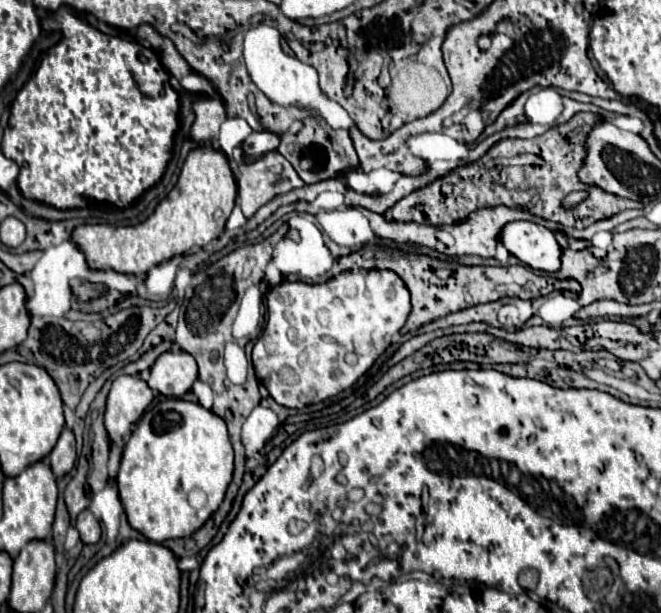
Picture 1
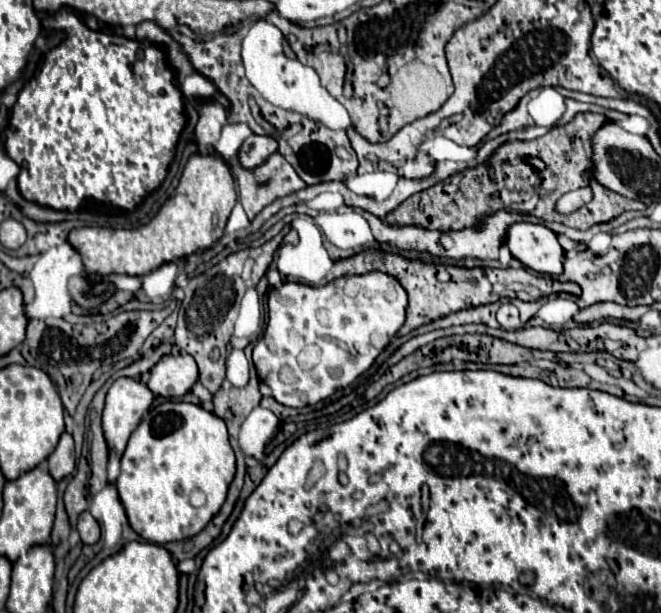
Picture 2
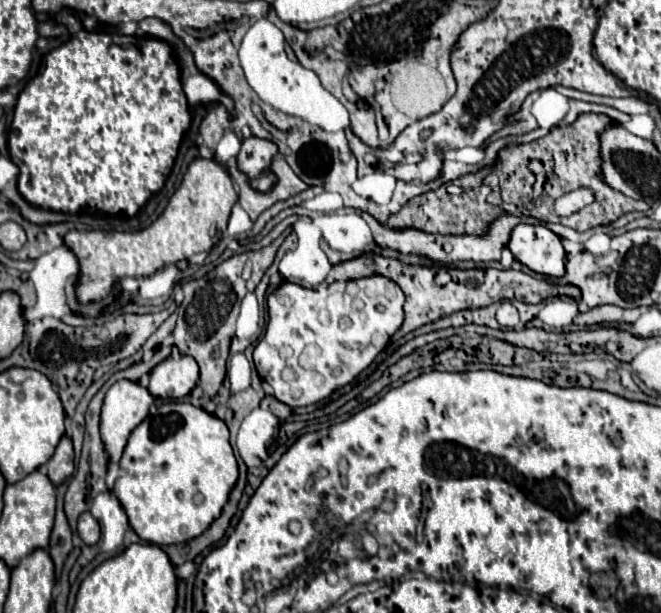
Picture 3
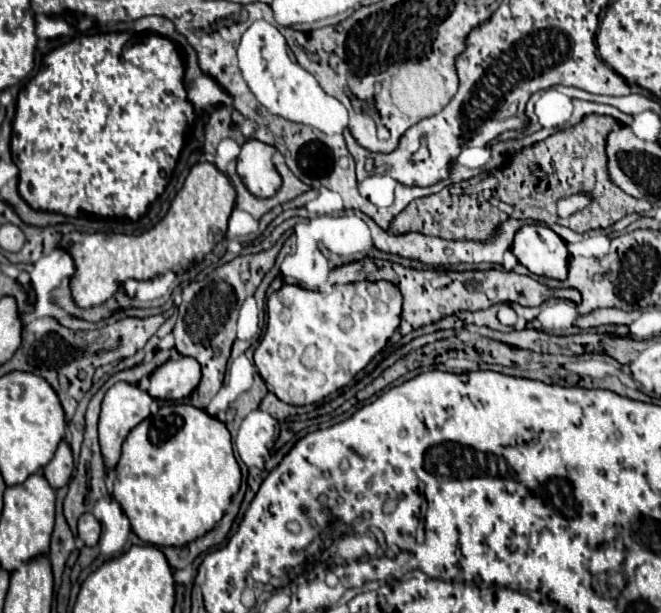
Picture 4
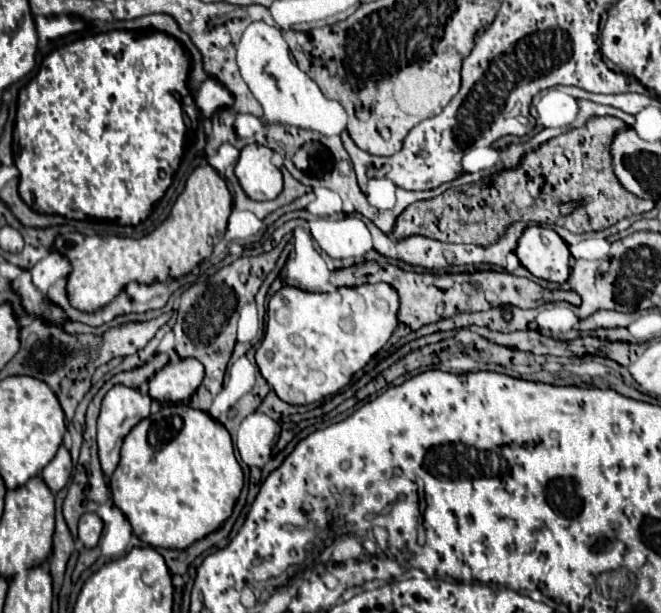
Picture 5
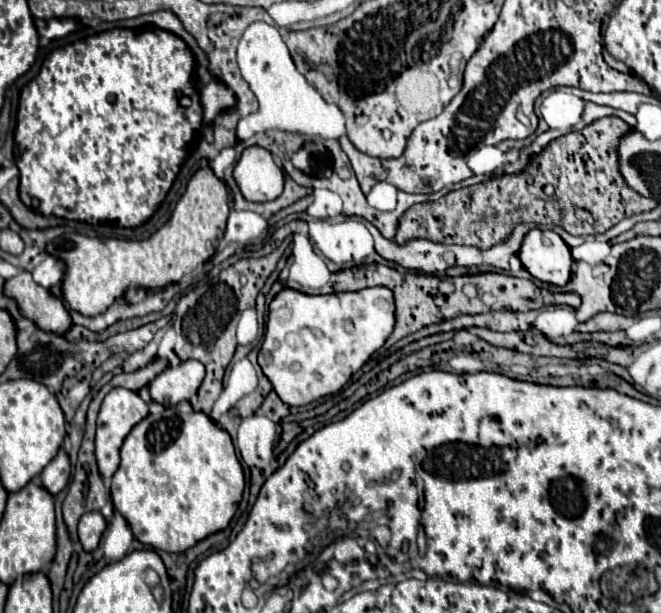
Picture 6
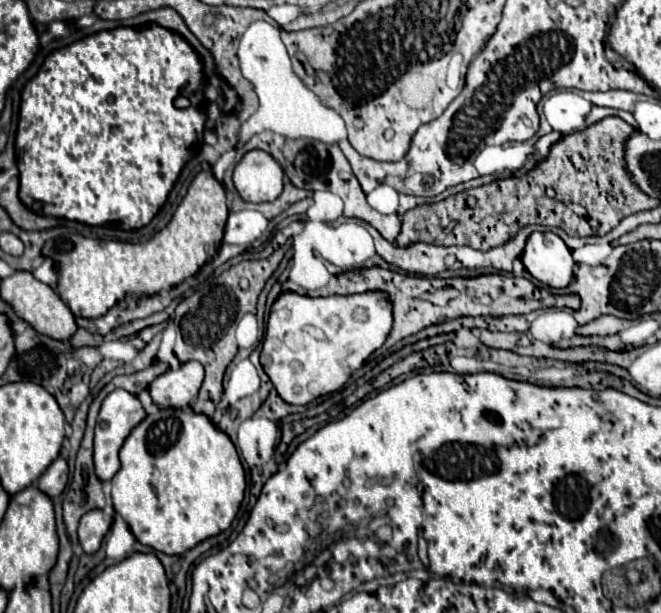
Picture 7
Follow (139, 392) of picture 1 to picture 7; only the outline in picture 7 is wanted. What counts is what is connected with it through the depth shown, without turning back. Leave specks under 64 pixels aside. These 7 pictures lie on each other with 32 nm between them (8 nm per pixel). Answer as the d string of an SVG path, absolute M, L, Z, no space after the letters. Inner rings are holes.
M118 388L104 398L100 414L98 414L98 422L96 422L96 436L94 436L94 464L96 464L96 474L102 482L110 480L118 472L118 468L120 468L118 450L124 444L130 430L144 418L146 418L146 410L136 394L130 394L130 392Z

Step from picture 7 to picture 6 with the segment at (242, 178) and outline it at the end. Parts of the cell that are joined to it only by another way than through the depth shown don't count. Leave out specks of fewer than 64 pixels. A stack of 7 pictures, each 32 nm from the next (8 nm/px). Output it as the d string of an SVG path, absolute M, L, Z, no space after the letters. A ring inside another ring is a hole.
M246 148L234 168L234 178L246 200L266 202L282 194L282 168L272 162L272 154L266 148Z

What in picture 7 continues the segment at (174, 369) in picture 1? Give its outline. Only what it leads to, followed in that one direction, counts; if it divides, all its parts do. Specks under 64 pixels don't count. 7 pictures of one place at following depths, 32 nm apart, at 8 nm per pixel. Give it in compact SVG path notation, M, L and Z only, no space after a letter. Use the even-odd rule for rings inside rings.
M196 360L180 364L178 370L166 370L160 374L150 386L150 396L160 406L180 408L190 404L192 398L198 394L200 384L204 378L204 368Z

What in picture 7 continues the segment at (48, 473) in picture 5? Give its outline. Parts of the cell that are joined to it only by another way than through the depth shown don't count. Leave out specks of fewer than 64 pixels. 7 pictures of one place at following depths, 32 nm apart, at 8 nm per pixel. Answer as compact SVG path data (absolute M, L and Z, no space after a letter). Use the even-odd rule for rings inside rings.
M58 456L38 478L38 488L46 492L50 498L56 498L66 488L66 484L68 484L68 462L62 456Z

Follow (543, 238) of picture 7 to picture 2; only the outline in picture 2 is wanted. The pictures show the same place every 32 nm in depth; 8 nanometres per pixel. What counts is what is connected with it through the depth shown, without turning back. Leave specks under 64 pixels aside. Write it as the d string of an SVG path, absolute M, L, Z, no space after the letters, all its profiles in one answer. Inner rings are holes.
M516 222L506 230L504 244L512 256L534 272L560 274L564 250L552 230L542 224Z

